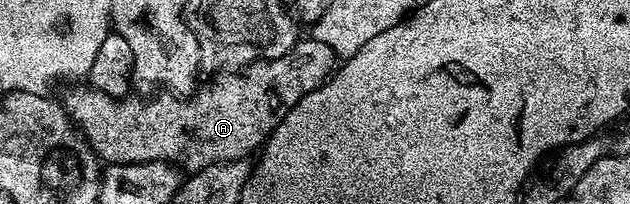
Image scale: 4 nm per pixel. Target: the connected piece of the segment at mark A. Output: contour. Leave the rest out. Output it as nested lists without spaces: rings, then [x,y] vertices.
[[[313,37],[303,38],[299,43],[290,50],[290,54],[280,57],[279,59],[264,59],[261,63],[251,63],[241,73],[218,73],[213,76],[214,83],[210,83],[206,88],[199,90],[193,97],[179,97],[169,93],[158,93],[153,97],[138,97],[142,99],[130,99],[131,97],[123,97],[114,99],[111,95],[106,95],[102,91],[98,91],[95,87],[89,85],[74,85],[70,92],[64,98],[64,106],[67,115],[70,117],[71,123],[80,132],[83,139],[89,143],[90,148],[98,156],[99,160],[111,163],[169,163],[177,165],[179,168],[185,169],[187,172],[193,173],[201,171],[204,167],[212,167],[214,163],[223,161],[233,161],[235,159],[246,159],[249,151],[257,152],[263,146],[264,137],[269,136],[274,126],[282,121],[284,116],[296,106],[302,98],[308,93],[312,93],[316,88],[322,86],[336,70],[336,56],[332,49],[328,49],[328,45],[324,45]]]

